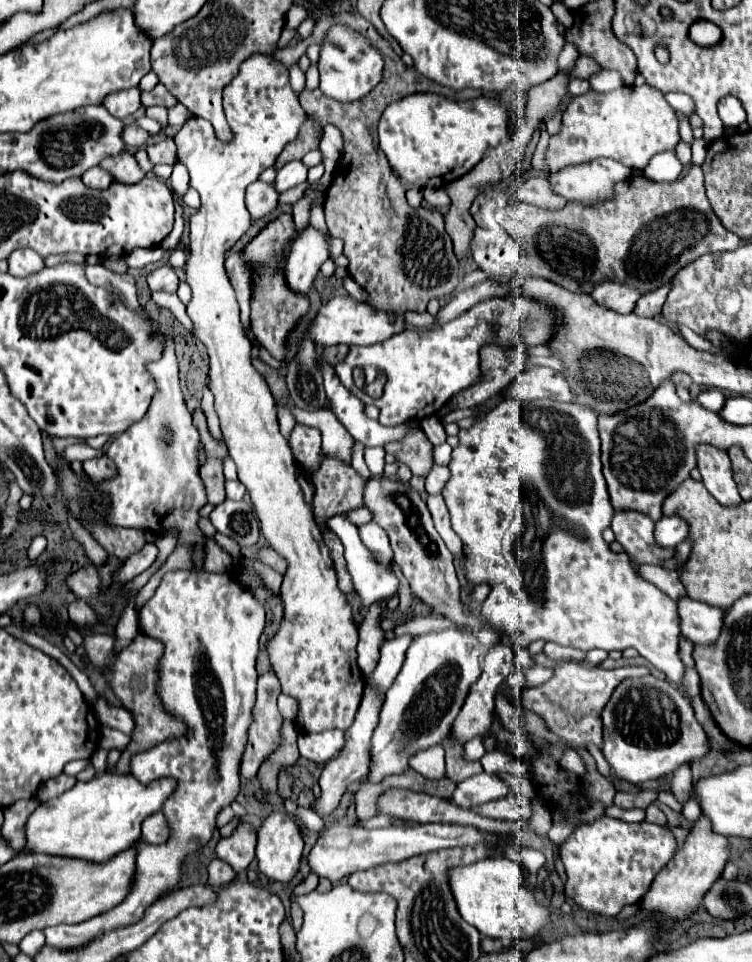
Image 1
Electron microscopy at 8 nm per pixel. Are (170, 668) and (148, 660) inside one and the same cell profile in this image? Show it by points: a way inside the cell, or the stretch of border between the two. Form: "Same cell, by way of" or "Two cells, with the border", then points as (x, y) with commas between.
Two cells, with the border (165, 708), (157, 691), (159, 665), (160, 660), (163, 658), (164, 643), (154, 637), (144, 636), (143, 634)

